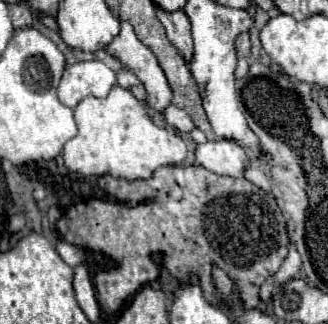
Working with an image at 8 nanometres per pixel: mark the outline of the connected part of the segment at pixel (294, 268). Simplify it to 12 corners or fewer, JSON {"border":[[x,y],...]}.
{"border":[[294,244],[280,272],[274,274],[274,286],[288,282],[298,274],[300,256]]}

